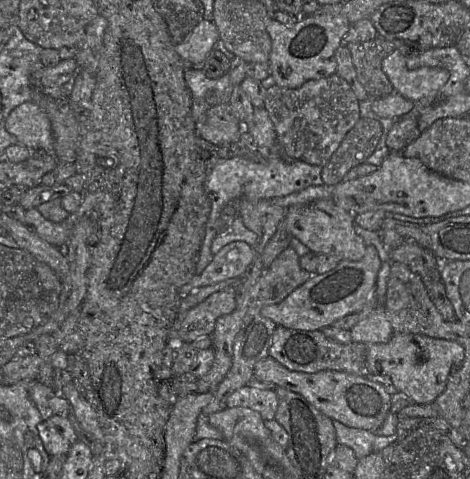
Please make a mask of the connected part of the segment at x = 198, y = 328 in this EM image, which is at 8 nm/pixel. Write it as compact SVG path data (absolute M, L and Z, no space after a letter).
M234 287L217 291L191 308L182 321L178 321L176 316L171 339L192 343L204 336L211 336L216 320L235 309L235 293Z

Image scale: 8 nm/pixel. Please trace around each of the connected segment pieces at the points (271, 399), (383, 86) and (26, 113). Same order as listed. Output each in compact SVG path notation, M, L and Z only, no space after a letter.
M244 386L234 391L226 401L226 408L237 407L256 411L264 421L268 421L275 419L278 399L274 390Z
M377 36L365 42L344 44L350 51L357 79L368 96L380 98L394 93L381 67L382 60L395 49L391 41Z
M32 101L25 102L12 110L6 120L5 128L8 133L17 138L19 144L27 147L29 150L53 152L54 139L51 123L40 107Z

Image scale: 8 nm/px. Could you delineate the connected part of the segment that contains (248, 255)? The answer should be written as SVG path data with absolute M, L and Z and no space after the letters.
M234 241L222 247L207 267L199 275L194 275L184 284L180 298L186 297L193 290L215 284L227 279L241 278L250 268L254 259L253 248L244 241Z

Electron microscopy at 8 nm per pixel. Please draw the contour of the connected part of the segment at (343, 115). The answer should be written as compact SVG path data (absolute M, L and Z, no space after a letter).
M333 74L308 81L296 89L271 86L266 90L264 108L275 129L277 143L286 154L295 160L322 167L359 120L359 102L349 84Z

